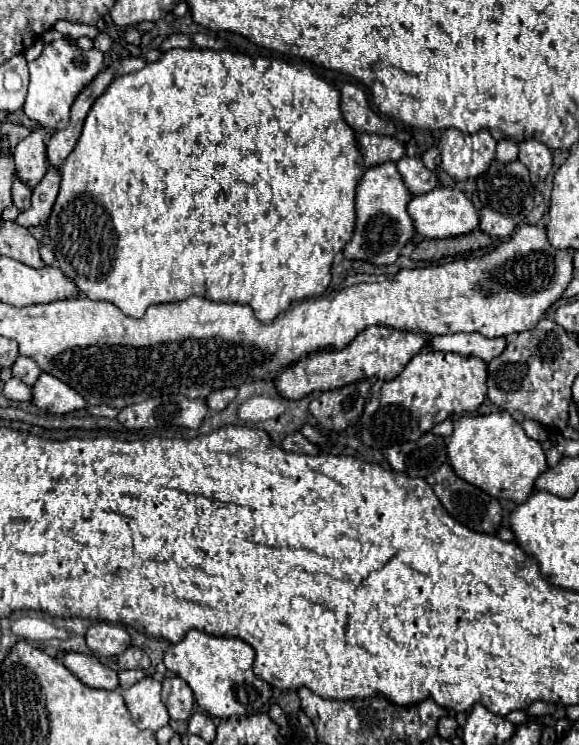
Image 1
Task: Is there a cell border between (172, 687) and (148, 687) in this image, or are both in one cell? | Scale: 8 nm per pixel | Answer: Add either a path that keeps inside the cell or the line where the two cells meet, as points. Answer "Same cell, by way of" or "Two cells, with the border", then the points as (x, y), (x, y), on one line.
Two cells, with the border (162, 681), (162, 699), (165, 703), (165, 706), (167, 707), (170, 719)

